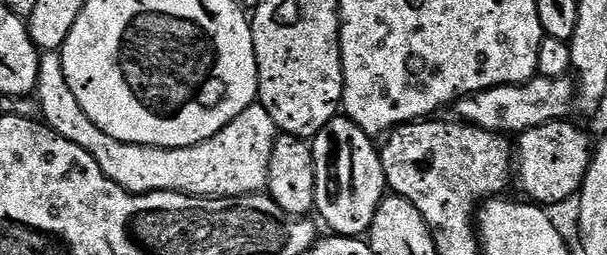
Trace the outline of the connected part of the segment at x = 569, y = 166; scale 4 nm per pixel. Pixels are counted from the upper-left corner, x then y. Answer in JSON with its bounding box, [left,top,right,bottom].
[515,121,591,205]

